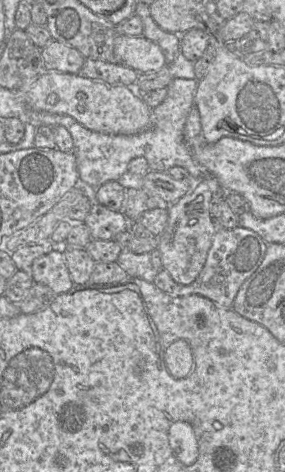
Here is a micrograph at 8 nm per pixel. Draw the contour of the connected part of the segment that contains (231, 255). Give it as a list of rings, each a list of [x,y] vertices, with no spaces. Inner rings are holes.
[[[241,226],[231,229],[217,227],[205,264],[194,282],[188,285],[177,283],[166,270],[161,269],[153,283],[160,290],[173,296],[201,295],[223,308],[232,308],[239,288],[263,261],[267,245],[253,230]]]

